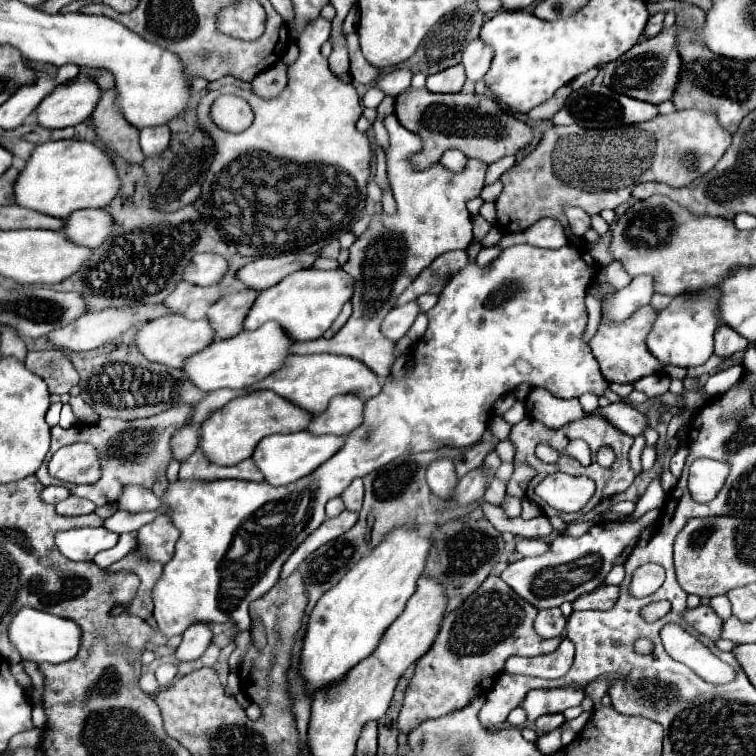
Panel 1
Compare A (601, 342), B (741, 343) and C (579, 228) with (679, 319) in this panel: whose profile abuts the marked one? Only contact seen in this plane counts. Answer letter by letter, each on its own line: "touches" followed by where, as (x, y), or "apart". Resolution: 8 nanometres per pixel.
A: touches (647, 344)
B: touches (713, 338)
C: apart

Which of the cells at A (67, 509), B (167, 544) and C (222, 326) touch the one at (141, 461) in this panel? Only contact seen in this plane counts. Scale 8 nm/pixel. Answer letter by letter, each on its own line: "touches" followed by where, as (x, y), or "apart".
A: touches (85, 499)
B: apart
C: apart

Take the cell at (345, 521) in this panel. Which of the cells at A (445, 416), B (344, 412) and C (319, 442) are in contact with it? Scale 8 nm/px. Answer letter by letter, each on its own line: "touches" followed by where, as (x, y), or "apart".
A: touches (298, 547)
B: apart
C: apart

